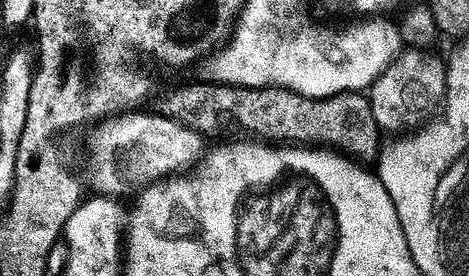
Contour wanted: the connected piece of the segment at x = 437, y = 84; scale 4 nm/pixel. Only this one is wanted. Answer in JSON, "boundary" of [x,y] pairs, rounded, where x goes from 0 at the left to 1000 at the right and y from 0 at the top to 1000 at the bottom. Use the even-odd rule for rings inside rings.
{"boundary":[[[870,170],[853,188],[829,254],[821,254],[821,268],[812,268],[812,283],[804,283],[804,297],[787,322],[787,420],[817,486],[874,486],[913,446],[915,424],[930,402],[928,344],[947,330],[953,254],[947,214],[925,196],[919,181]]]}

